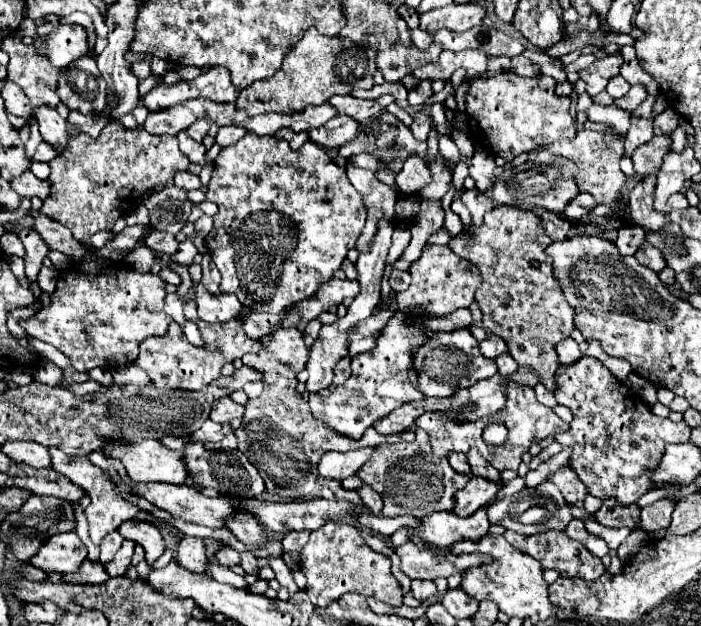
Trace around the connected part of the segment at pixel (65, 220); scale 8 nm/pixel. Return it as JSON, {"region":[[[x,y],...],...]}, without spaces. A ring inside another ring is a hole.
{"region":[[[110,121],[96,139],[78,135],[68,141],[68,149],[50,163],[52,193],[44,199],[42,215],[62,223],[72,231],[76,241],[86,241],[96,231],[110,231],[114,221],[132,205],[134,193],[150,193],[156,185],[172,181],[176,171],[188,169],[190,161],[178,149],[172,135],[150,135],[142,125],[126,129],[118,121]]]}

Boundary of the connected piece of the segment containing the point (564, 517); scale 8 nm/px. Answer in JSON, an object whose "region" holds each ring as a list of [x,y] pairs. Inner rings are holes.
{"region":[[[540,483],[536,487],[524,487],[520,493],[512,497],[490,503],[486,513],[488,513],[490,523],[500,523],[504,529],[510,529],[514,533],[524,533],[524,535],[542,533],[548,529],[564,531],[566,525],[572,521],[572,513],[566,501],[562,499],[562,493],[558,491],[558,487],[554,487],[554,483]]]}

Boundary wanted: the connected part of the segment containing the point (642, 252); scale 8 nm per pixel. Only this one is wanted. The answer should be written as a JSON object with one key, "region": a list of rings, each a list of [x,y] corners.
{"region":[[[644,243],[644,245],[636,251],[636,255],[634,255],[634,257],[638,259],[638,263],[640,263],[640,265],[650,267],[650,269],[652,269],[652,271],[656,271],[656,273],[660,273],[660,271],[666,267],[666,261],[664,261],[662,253],[660,253],[656,247],[648,245],[648,243]]]}

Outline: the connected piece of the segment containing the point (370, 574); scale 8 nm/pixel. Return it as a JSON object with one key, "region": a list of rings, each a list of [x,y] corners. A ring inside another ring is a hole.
{"region":[[[332,521],[312,531],[308,543],[300,551],[298,567],[308,579],[306,593],[318,607],[330,605],[344,593],[360,593],[364,597],[376,597],[388,605],[402,605],[402,587],[390,571],[390,559],[372,551],[350,523]]]}

